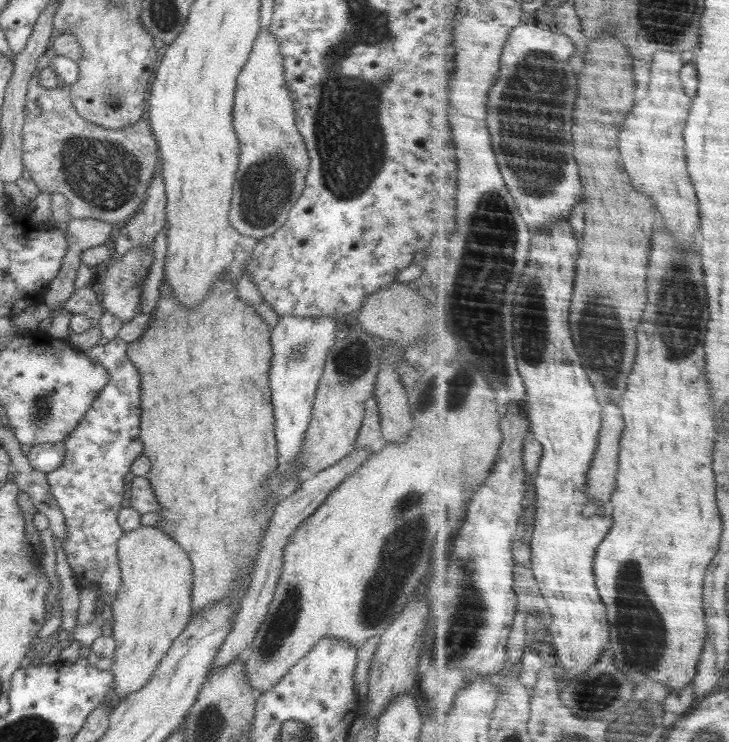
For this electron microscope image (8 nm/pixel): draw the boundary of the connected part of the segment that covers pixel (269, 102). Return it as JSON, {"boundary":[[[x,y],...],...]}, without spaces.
{"boundary":[[[270,29],[260,30],[257,37],[254,48],[236,79],[233,125],[239,140],[239,165],[228,216],[231,226],[240,234],[260,240],[276,232],[286,222],[289,211],[305,187],[310,160],[304,139],[296,126],[293,100],[285,83],[283,56],[278,42]]]}

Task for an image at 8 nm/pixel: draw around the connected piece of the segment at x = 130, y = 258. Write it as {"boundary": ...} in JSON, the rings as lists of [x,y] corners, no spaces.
{"boundary":[[[154,241],[148,245],[134,246],[134,249],[128,251],[124,256],[112,261],[109,268],[105,270],[101,286],[102,292],[100,292],[101,304],[105,311],[114,314],[122,323],[128,323],[130,320],[134,320],[136,316],[140,316],[140,295],[144,280],[150,273],[153,263],[153,247]]]}

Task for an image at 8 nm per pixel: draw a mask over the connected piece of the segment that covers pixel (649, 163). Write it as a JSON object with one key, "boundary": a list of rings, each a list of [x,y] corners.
{"boundary":[[[658,52],[648,98],[634,108],[630,118],[626,118],[622,132],[622,154],[626,156],[626,166],[630,168],[630,176],[634,176],[634,184],[658,200],[658,208],[670,228],[678,232],[678,240],[682,240],[682,244],[692,244],[696,240],[696,232],[700,230],[700,198],[688,170],[684,132],[694,102],[682,84],[684,66],[686,62],[682,54]]]}

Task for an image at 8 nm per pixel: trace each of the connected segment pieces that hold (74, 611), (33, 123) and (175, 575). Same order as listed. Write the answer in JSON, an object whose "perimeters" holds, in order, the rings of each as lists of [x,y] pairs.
{"perimeters":[[[[54,535],[53,540],[57,556],[56,570],[59,578],[59,588],[61,588],[58,597],[62,607],[60,633],[71,638],[78,616],[80,586],[77,584],[77,579],[73,576],[70,565],[66,560],[63,543]]],[[[33,76],[28,81],[27,101],[25,106],[28,109],[28,113],[25,114],[25,121],[22,129],[23,143],[21,148],[21,157],[24,168],[31,174],[32,180],[37,184],[39,190],[41,192],[63,194],[67,198],[67,202],[69,202],[67,206],[69,206],[69,214],[72,219],[98,219],[110,223],[111,225],[114,224],[117,227],[127,222],[128,219],[135,214],[137,208],[146,198],[147,190],[149,189],[149,185],[151,184],[151,179],[153,177],[154,168],[156,168],[159,163],[159,155],[157,154],[159,146],[157,145],[157,140],[154,138],[152,129],[150,128],[148,112],[144,112],[141,119],[130,126],[119,129],[104,128],[87,121],[77,113],[67,87],[58,86],[54,88],[46,88],[40,85],[38,79]]],[[[138,527],[133,531],[123,531],[117,542],[117,557],[121,570],[121,587],[116,593],[113,610],[112,636],[116,641],[114,662],[110,672],[113,674],[113,688],[110,701],[115,703],[140,690],[147,682],[172,641],[182,634],[192,615],[193,566],[182,547],[175,543],[162,529]]]]}

